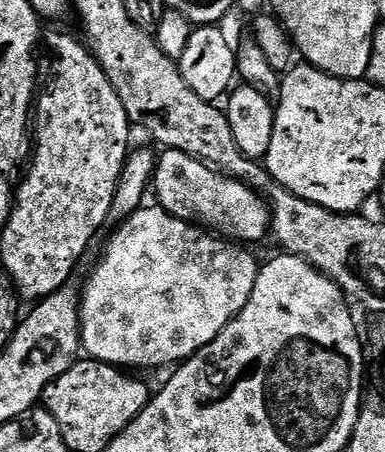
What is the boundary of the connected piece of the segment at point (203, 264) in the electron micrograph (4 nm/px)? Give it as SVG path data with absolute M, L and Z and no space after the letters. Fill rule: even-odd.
M159 205L141 206L140 210L124 220L115 228L112 240L108 243L108 248L104 251L104 256L100 259L100 264L92 271L92 276L88 279L88 284L83 284L80 297L80 341L87 358L97 359L99 363L110 363L113 367L121 369L136 369L132 367L168 367L179 365L191 355L197 355L203 347L208 347L222 329L232 319L240 314L241 309L250 301L250 293L254 293L254 281L258 270L258 262L251 255L247 246L235 241L229 241L215 233L209 233L205 228L188 222L186 219L174 217L169 211L165 211Z

